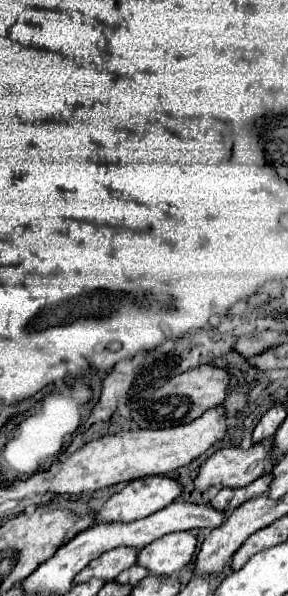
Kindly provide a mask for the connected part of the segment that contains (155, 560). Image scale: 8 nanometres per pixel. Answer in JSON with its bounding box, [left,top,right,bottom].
[136,532,196,574]

